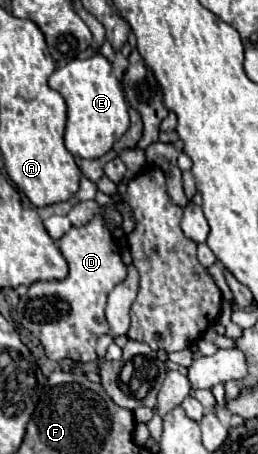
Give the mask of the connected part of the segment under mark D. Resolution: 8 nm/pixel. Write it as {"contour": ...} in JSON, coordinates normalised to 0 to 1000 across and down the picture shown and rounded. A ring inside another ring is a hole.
{"contour":[[[388,471],[310,502],[279,498],[225,529],[225,546],[271,586],[264,608],[248,617],[132,621],[62,674],[70,709],[163,753],[194,793],[271,789],[295,797],[364,797],[380,789],[364,775],[380,740],[426,731],[403,696],[411,656],[488,612],[488,586]]]}

